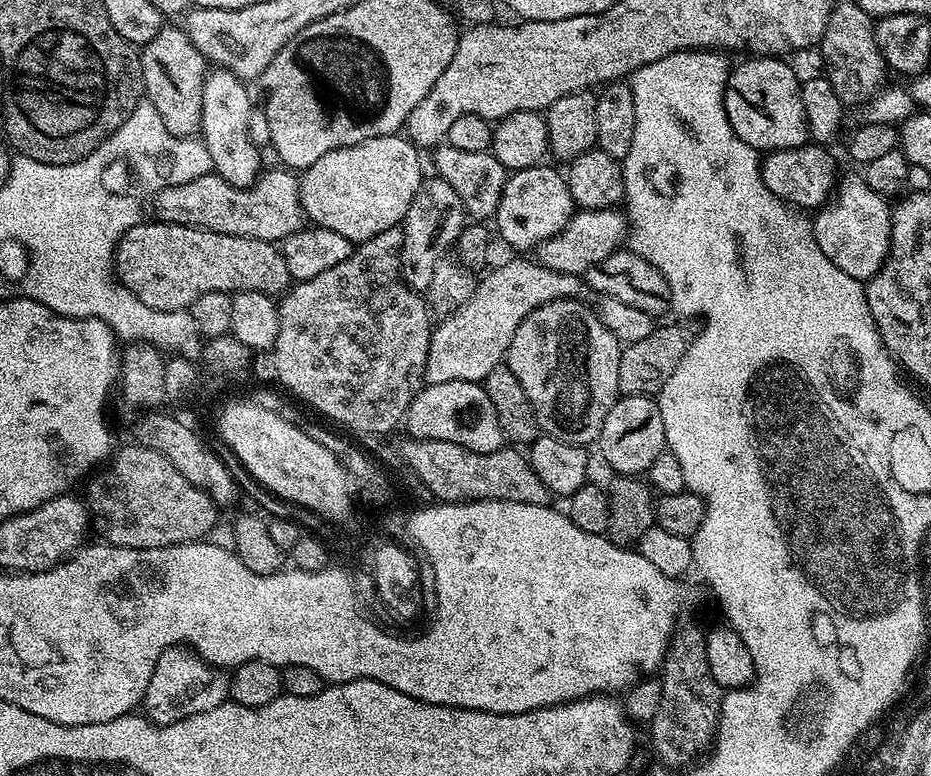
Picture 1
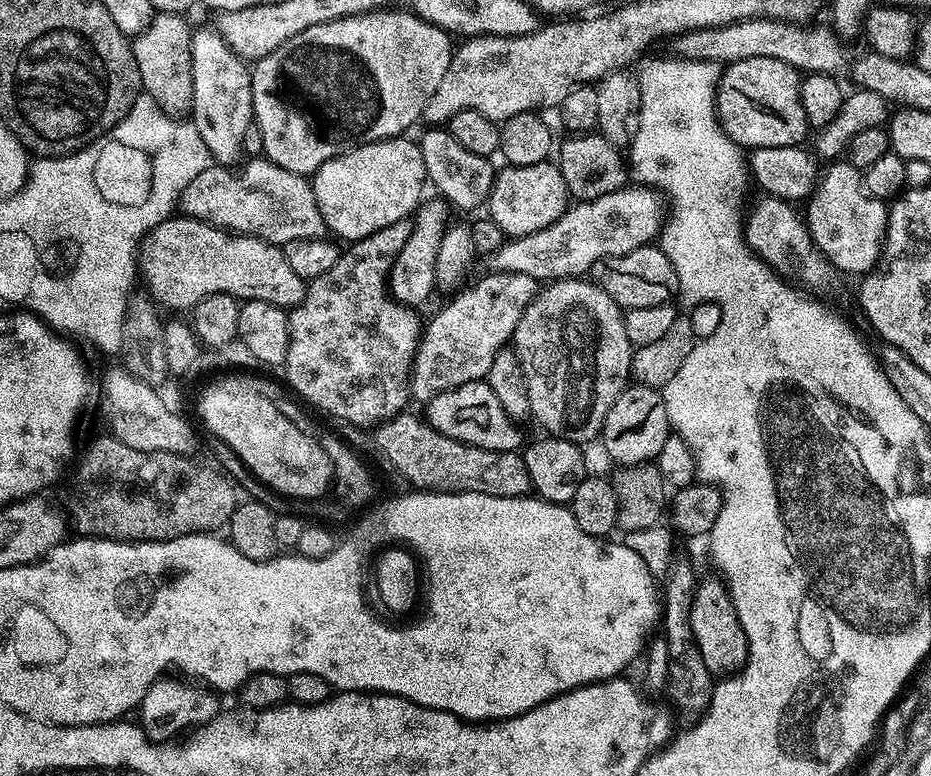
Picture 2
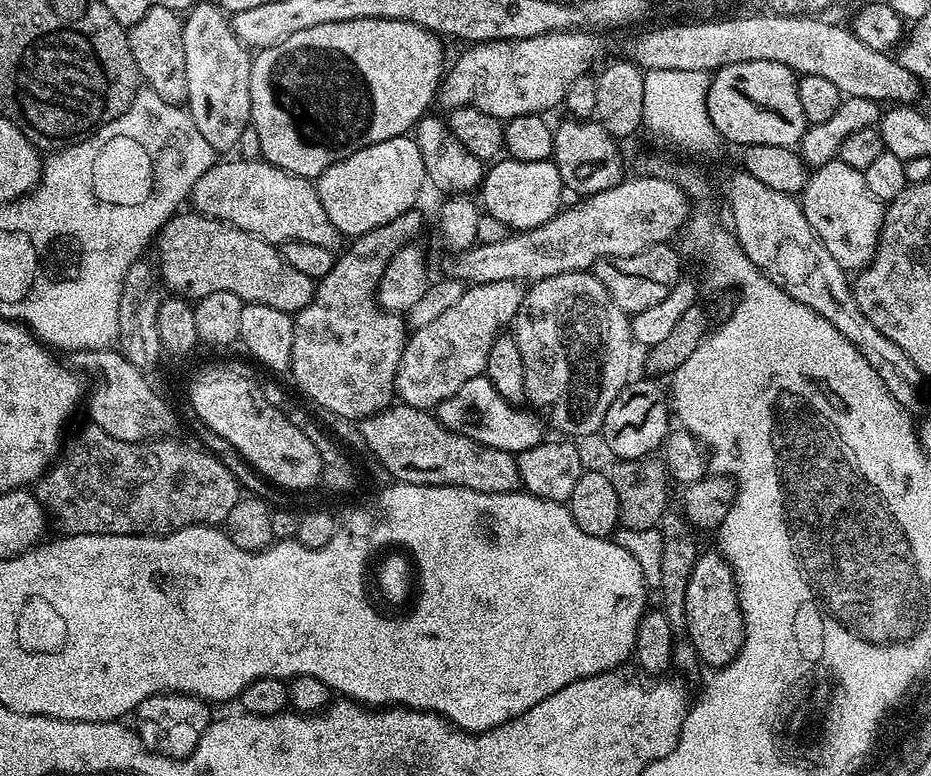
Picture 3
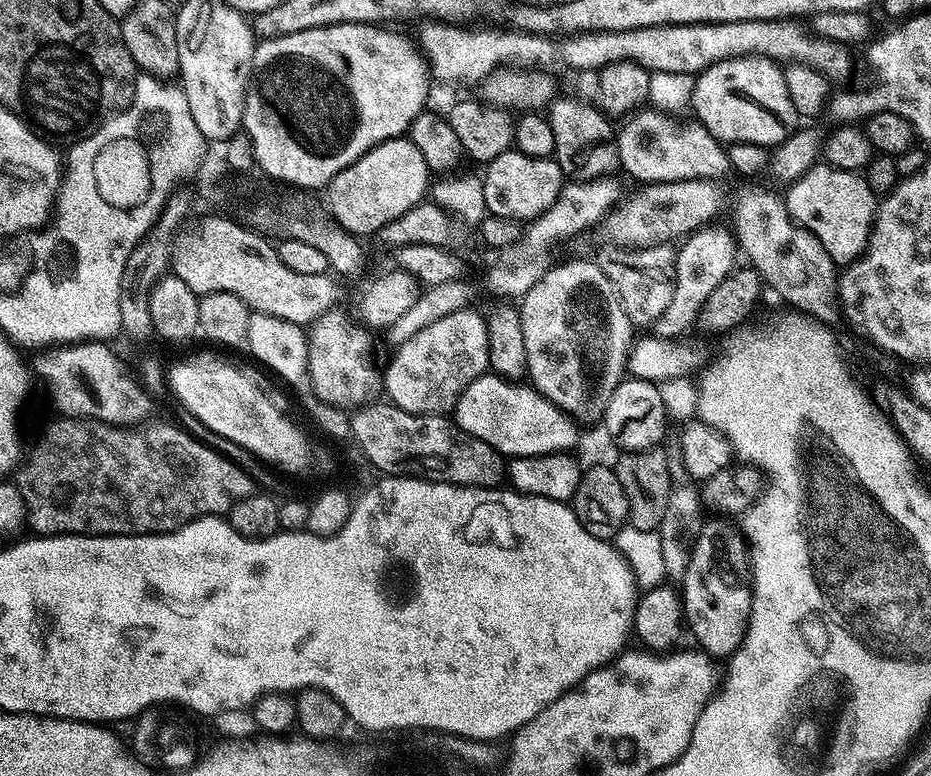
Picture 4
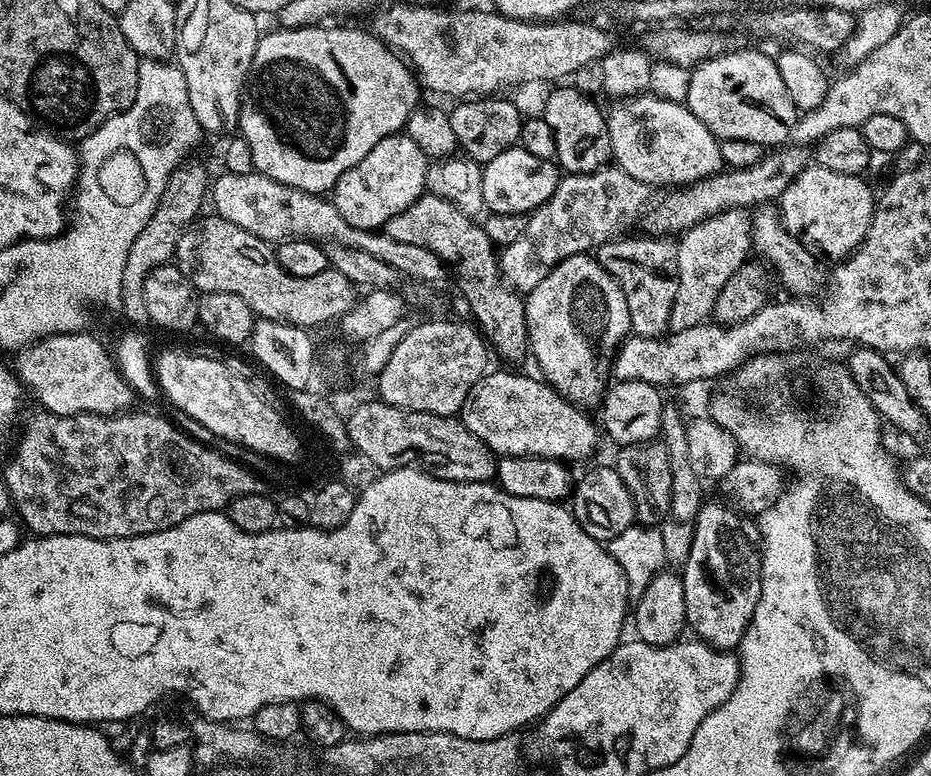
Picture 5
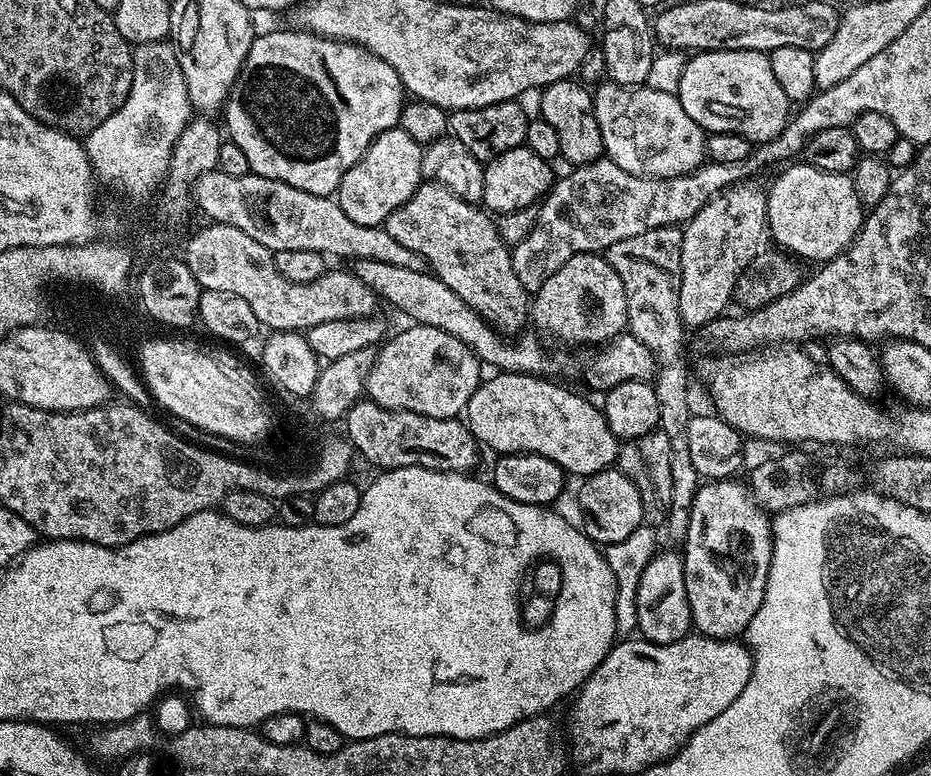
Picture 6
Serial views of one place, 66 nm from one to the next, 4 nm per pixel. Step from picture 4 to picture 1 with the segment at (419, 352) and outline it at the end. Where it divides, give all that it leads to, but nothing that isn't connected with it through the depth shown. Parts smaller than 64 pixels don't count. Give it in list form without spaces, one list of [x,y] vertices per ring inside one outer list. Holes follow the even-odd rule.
[[[532,258],[516,259],[520,260],[508,260],[493,272],[481,275],[470,302],[452,315],[443,317],[432,337],[429,340],[427,337],[426,351],[422,356],[427,383],[487,381],[490,370],[507,357],[514,330],[518,330],[518,326],[522,326],[525,318],[538,310],[538,306],[555,300],[589,299],[590,289],[580,276],[550,270]]]

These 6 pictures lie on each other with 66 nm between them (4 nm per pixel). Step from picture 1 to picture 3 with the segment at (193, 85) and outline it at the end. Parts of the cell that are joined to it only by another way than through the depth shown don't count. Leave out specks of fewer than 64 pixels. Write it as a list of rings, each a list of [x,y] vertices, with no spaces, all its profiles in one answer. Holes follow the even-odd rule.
[[[153,3],[152,8],[146,10],[142,22],[127,29],[130,54],[134,54],[134,62],[138,62],[141,81],[152,88],[154,94],[158,94],[158,98],[179,105],[183,105],[188,98],[183,28],[181,13],[166,10],[166,6]]]

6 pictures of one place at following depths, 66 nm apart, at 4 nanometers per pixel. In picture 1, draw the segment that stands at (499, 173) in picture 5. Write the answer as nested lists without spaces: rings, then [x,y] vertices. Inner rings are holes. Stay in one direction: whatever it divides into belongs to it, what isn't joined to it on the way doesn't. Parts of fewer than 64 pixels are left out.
[[[547,163],[535,164],[533,168],[523,168],[517,172],[512,172],[508,181],[502,186],[502,198],[498,198],[498,210],[494,217],[494,228],[500,236],[512,248],[517,248],[517,253],[524,254],[527,250],[535,250],[539,244],[554,238],[554,234],[560,231],[572,221],[574,215],[574,205],[572,195],[568,189],[568,181],[565,173],[556,168],[547,168]]]

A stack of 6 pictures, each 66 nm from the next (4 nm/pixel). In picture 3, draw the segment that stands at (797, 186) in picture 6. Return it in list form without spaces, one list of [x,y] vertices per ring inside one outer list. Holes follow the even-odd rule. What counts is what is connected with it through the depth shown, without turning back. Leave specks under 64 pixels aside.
[[[840,159],[828,160],[809,175],[802,193],[802,207],[806,222],[814,234],[834,254],[834,262],[846,270],[863,270],[874,258],[884,225],[885,205],[872,193],[869,177],[846,166]]]

